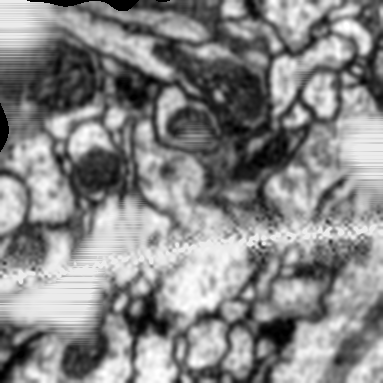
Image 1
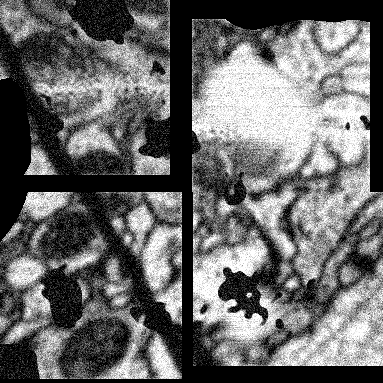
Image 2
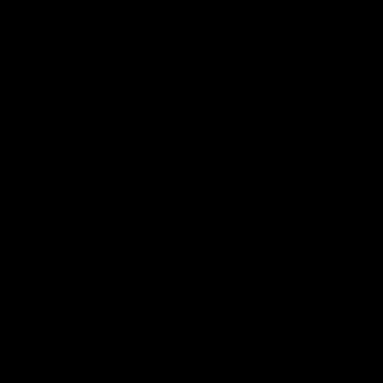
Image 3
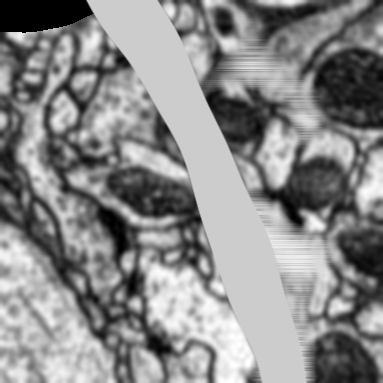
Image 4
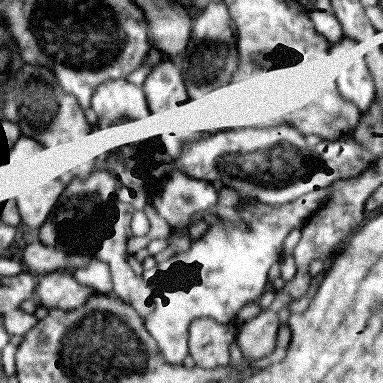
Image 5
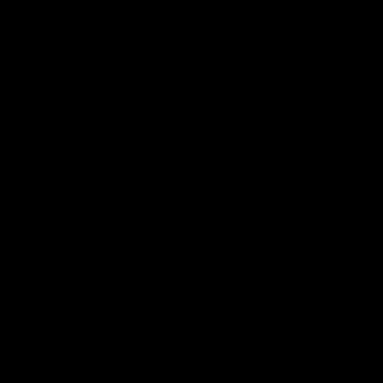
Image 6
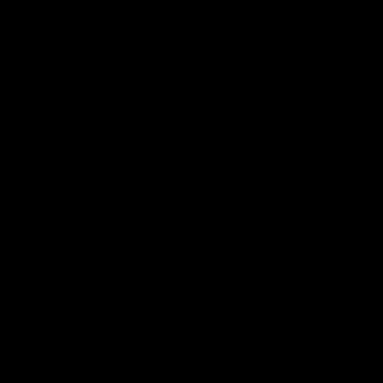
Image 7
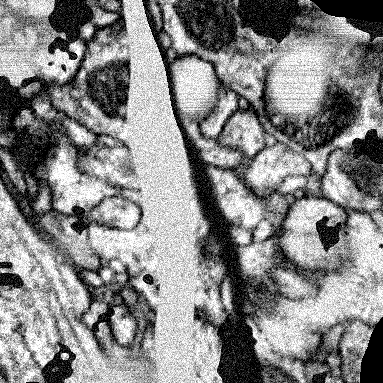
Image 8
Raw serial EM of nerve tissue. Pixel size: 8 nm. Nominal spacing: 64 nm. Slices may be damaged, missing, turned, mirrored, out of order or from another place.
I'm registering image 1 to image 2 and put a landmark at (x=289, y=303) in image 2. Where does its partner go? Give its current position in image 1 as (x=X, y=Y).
(x=290, y=281)

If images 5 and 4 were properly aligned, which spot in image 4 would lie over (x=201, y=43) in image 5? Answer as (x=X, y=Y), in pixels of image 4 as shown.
(x=240, y=99)

